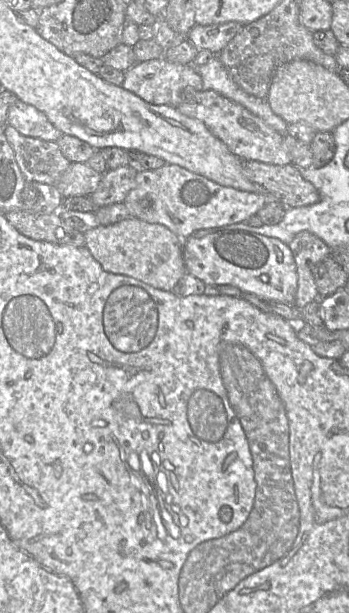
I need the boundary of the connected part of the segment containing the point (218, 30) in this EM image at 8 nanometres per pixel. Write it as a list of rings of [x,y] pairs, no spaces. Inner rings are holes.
[[[234,21],[213,25],[195,24],[188,33],[188,40],[198,50],[206,49],[217,55],[243,29],[243,26]]]

